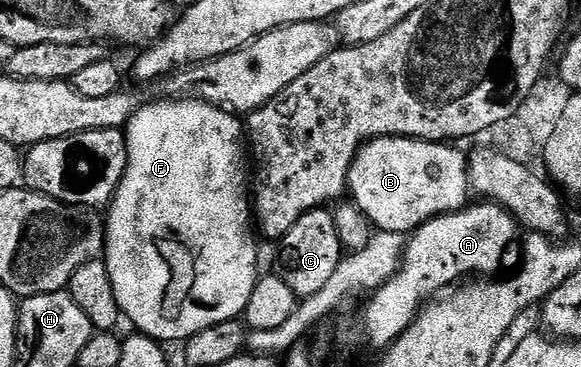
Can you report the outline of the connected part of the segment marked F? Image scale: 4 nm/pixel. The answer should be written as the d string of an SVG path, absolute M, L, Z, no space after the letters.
M198 98L163 101L152 102L149 106L148 103L141 105L135 116L128 121L126 127L128 163L120 187L117 188L106 210L106 241L102 257L110 268L110 281L114 283L114 296L118 296L121 315L127 321L129 318L136 325L135 329L147 338L155 338L161 344L169 344L168 342L184 344L195 334L202 332L202 328L210 328L214 324L222 324L222 320L240 318L243 315L258 279L255 268L255 248L258 238L254 233L254 210L250 205L250 194L249 191L248 194L244 191L246 130L241 119L227 109L212 106L209 102L201 102Z

